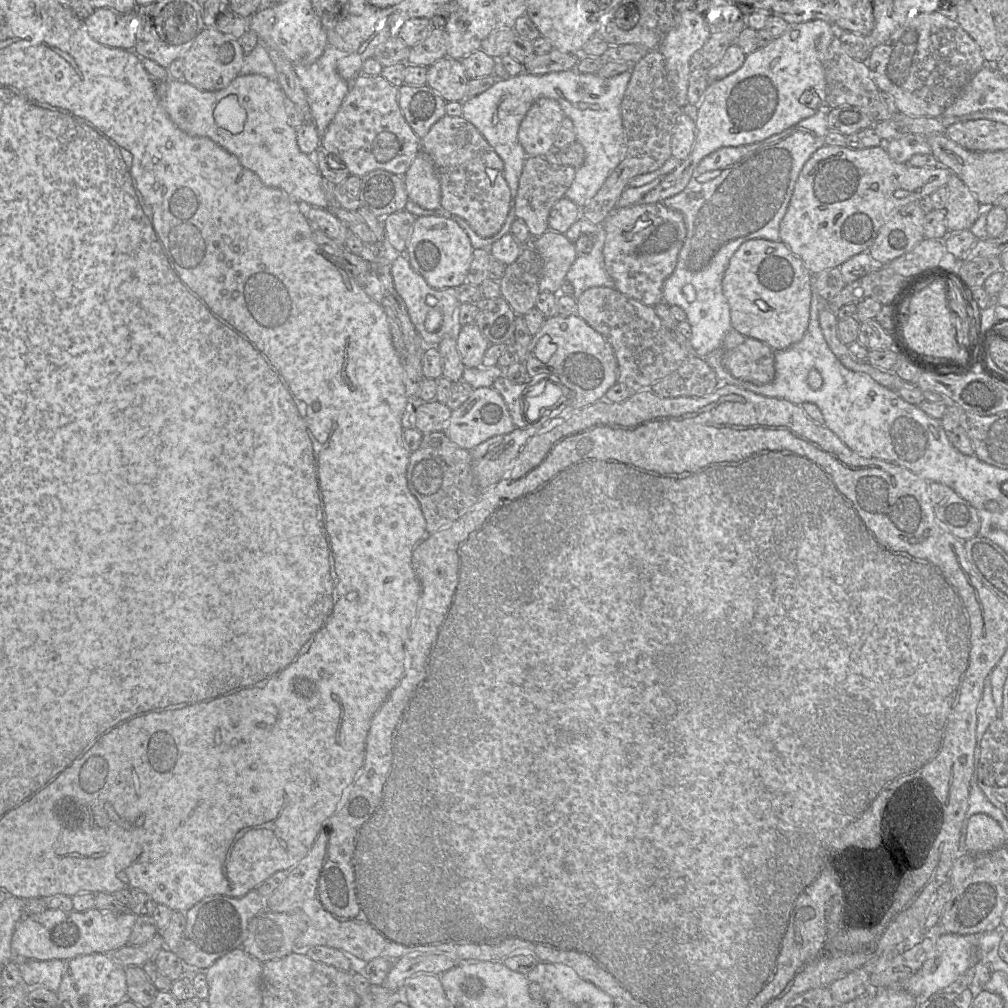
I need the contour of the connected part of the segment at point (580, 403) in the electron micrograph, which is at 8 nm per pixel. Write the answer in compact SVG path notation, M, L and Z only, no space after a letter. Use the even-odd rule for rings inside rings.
M557 314L546 318L541 329L531 339L524 364L529 378L551 380L556 382L563 390L563 399L559 398L557 403L560 401L561 403L554 410L560 412L559 415L562 418L566 418L575 410L591 405L599 400L605 400L606 392L618 379L618 365L613 348L600 333L590 327L578 315L561 316Z

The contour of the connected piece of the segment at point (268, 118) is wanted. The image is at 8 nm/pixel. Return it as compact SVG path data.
M248 74L248 75L238 75L231 83L226 87L218 91L202 91L193 85L189 84L183 79L167 79L163 82L156 83L156 93L159 102L165 111L168 118L172 123L180 129L182 132L189 136L209 140L218 147L224 149L226 152L230 153L236 160L247 170L253 172L258 178L267 186L279 188L284 190L291 199L296 202L306 202L312 207L319 207L325 209L334 209L337 206L331 199L331 182L328 182L321 174L314 156L310 156L302 152L297 143L296 129L289 124L289 120L286 113L286 96L280 87L278 81L271 80L260 74Z

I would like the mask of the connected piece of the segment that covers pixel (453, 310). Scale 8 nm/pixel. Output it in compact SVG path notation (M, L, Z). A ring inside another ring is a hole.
M395 254L391 259L391 273L395 288L403 299L410 319L426 346L437 346L447 337L455 337L462 325L459 323L459 307L457 288L434 289L413 269L406 254Z

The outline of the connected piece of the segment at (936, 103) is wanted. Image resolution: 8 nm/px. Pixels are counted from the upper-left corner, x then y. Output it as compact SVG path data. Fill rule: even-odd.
M938 11L921 13L897 29L888 40L871 49L866 63L879 90L893 96L899 113L924 117L941 117L974 75L987 64L978 44L960 24Z

